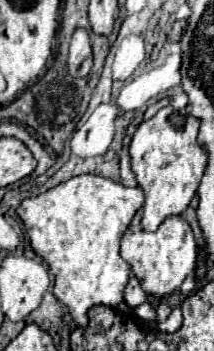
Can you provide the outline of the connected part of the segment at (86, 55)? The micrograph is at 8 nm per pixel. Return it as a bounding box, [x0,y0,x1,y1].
[69,28,93,78]

